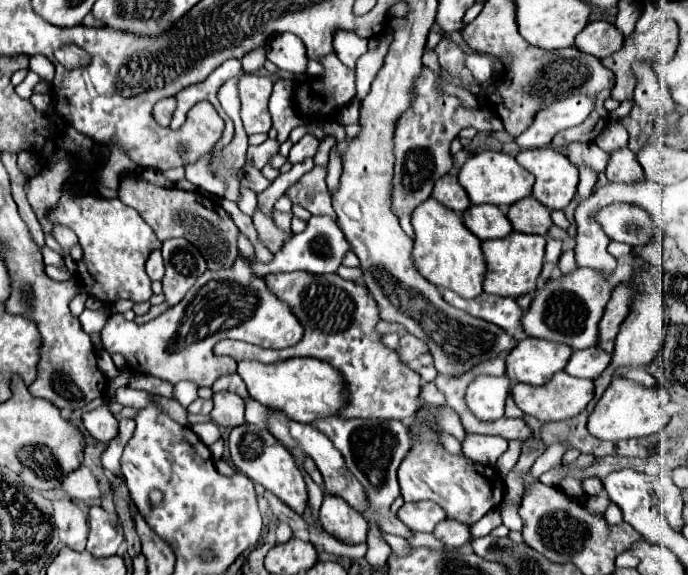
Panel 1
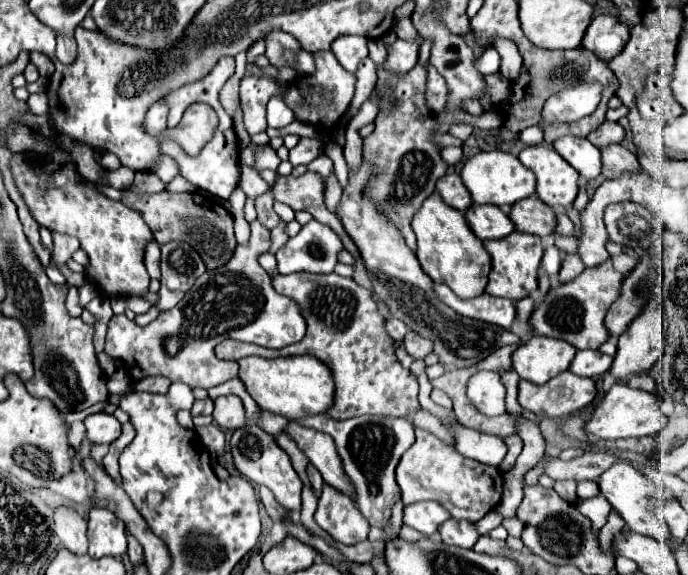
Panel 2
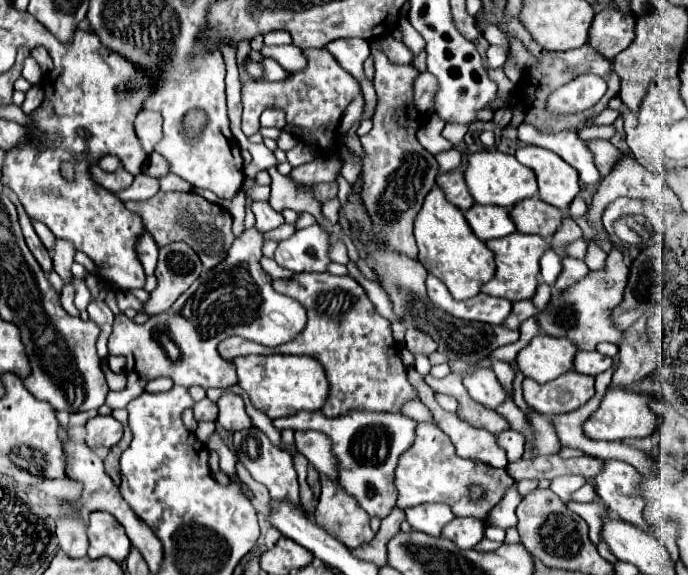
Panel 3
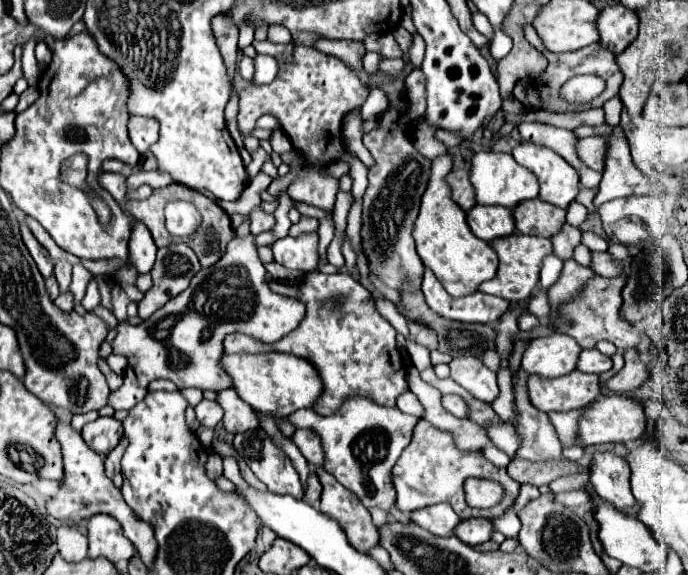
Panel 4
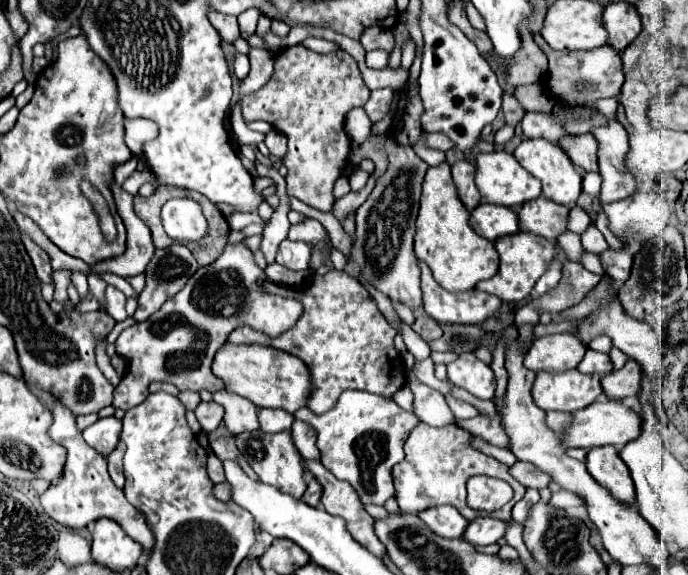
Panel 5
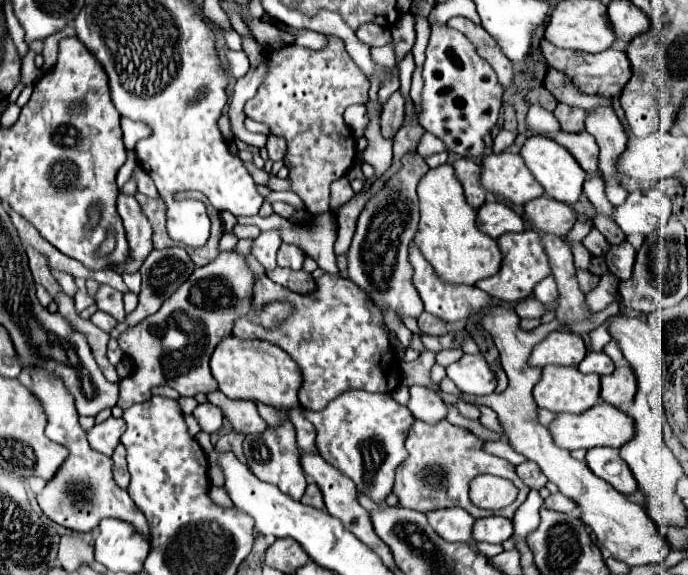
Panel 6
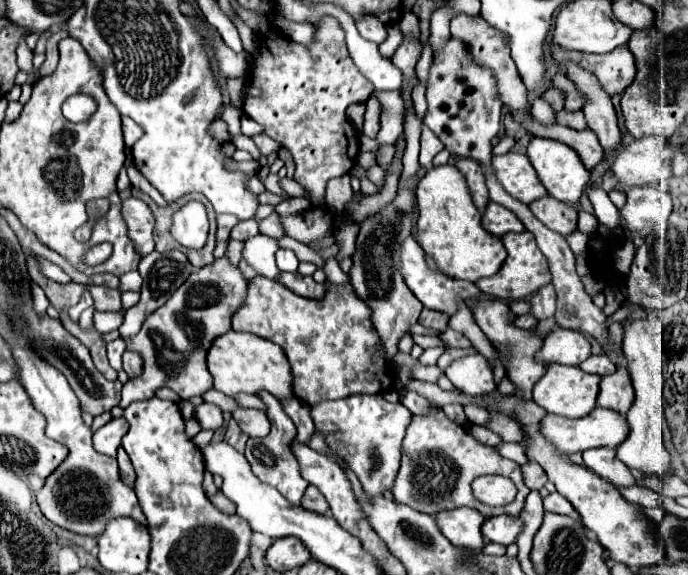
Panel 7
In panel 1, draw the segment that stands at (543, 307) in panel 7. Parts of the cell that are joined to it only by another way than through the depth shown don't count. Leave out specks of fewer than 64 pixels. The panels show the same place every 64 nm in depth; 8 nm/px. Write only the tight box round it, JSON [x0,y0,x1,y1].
[546,240,562,264]

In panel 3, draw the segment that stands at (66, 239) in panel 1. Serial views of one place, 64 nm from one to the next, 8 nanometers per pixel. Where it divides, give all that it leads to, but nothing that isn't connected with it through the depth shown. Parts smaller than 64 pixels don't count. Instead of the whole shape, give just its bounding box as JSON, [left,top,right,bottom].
[54,238,76,284]

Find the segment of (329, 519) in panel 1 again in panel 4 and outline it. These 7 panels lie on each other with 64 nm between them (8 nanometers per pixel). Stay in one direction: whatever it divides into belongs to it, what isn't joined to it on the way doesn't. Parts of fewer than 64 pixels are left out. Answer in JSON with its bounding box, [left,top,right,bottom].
[316,468,378,552]

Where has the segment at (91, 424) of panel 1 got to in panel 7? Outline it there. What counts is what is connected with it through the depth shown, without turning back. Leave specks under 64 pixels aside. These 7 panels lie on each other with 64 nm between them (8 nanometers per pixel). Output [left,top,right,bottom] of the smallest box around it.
[94,418,128,456]

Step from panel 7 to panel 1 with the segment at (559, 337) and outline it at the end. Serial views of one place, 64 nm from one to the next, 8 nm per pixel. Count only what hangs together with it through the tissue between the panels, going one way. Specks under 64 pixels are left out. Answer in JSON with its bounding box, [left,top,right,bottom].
[506,338,572,386]

